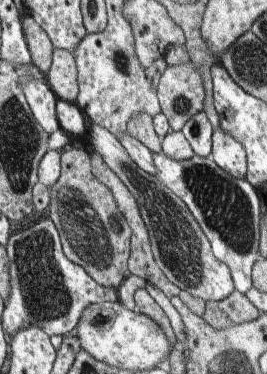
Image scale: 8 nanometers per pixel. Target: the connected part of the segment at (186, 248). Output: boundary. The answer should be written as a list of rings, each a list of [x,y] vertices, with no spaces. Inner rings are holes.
[[[92,123],[87,129],[87,136],[93,146],[92,150],[102,156],[105,164],[135,197],[150,236],[153,256],[165,276],[180,289],[202,300],[224,299],[235,291],[230,268],[217,260],[209,239],[183,200],[169,187],[165,187],[156,176],[140,169],[121,141],[106,128]]]

